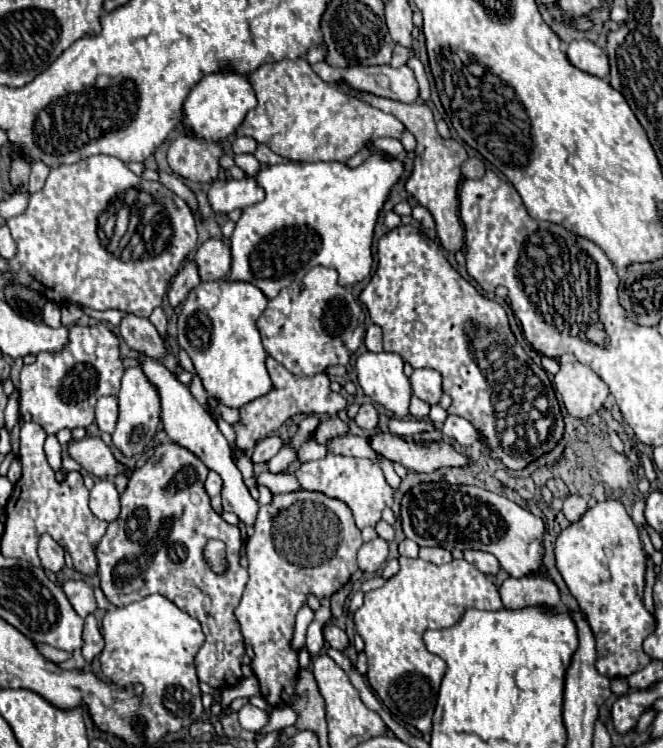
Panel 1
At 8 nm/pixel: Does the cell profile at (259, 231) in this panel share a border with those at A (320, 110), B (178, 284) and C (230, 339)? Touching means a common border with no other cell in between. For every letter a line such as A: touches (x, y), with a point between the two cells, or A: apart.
A: touches (321, 160)
B: apart
C: touches (252, 283)

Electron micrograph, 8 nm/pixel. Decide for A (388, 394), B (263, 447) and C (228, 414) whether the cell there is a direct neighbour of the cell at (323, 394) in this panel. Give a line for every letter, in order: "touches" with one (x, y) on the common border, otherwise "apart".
A: apart
B: touches (262, 438)
C: touches (237, 417)

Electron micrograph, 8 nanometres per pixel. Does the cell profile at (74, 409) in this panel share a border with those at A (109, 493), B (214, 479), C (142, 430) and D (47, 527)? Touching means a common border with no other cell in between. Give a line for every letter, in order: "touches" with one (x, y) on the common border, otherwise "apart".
A: apart
B: apart
C: touches (120, 383)
D: touches (36, 423)

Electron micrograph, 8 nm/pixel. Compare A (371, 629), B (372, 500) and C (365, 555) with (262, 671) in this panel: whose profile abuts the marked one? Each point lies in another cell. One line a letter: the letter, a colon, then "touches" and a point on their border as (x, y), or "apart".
A: apart
B: touches (338, 499)
C: touches (357, 555)

